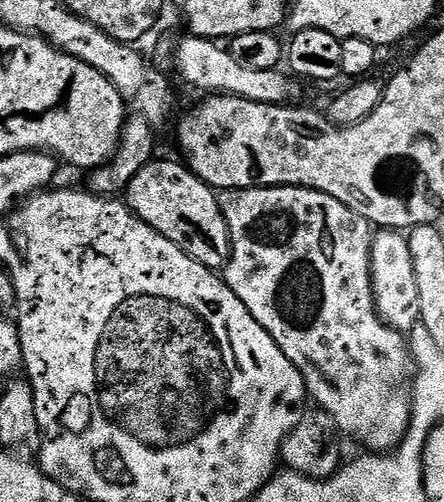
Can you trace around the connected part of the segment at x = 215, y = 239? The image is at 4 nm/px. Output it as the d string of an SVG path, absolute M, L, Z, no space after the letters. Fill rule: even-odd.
M153 158L149 164L142 166L142 170L138 170L138 174L134 174L134 178L128 183L126 189L128 208L135 216L142 218L146 226L162 234L162 238L170 238L174 246L178 246L187 256L194 258L202 266L222 270L228 265L228 259L232 257L232 243L226 218L220 209L220 197L212 187L198 179L179 159L176 160Z

